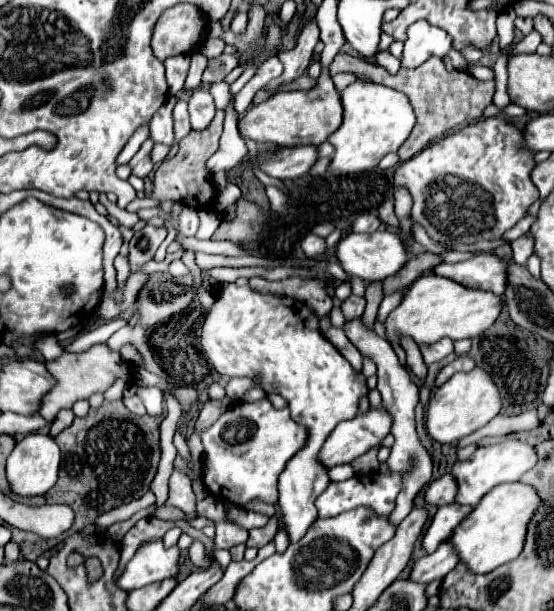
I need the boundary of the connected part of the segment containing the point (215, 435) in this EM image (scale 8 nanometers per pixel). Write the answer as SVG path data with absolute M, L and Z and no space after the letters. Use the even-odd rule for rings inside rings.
M271 401L235 403L211 427L199 433L203 443L203 485L225 503L245 507L251 501L277 505L277 477L285 463L305 445L307 431L299 427L287 409L275 409Z

